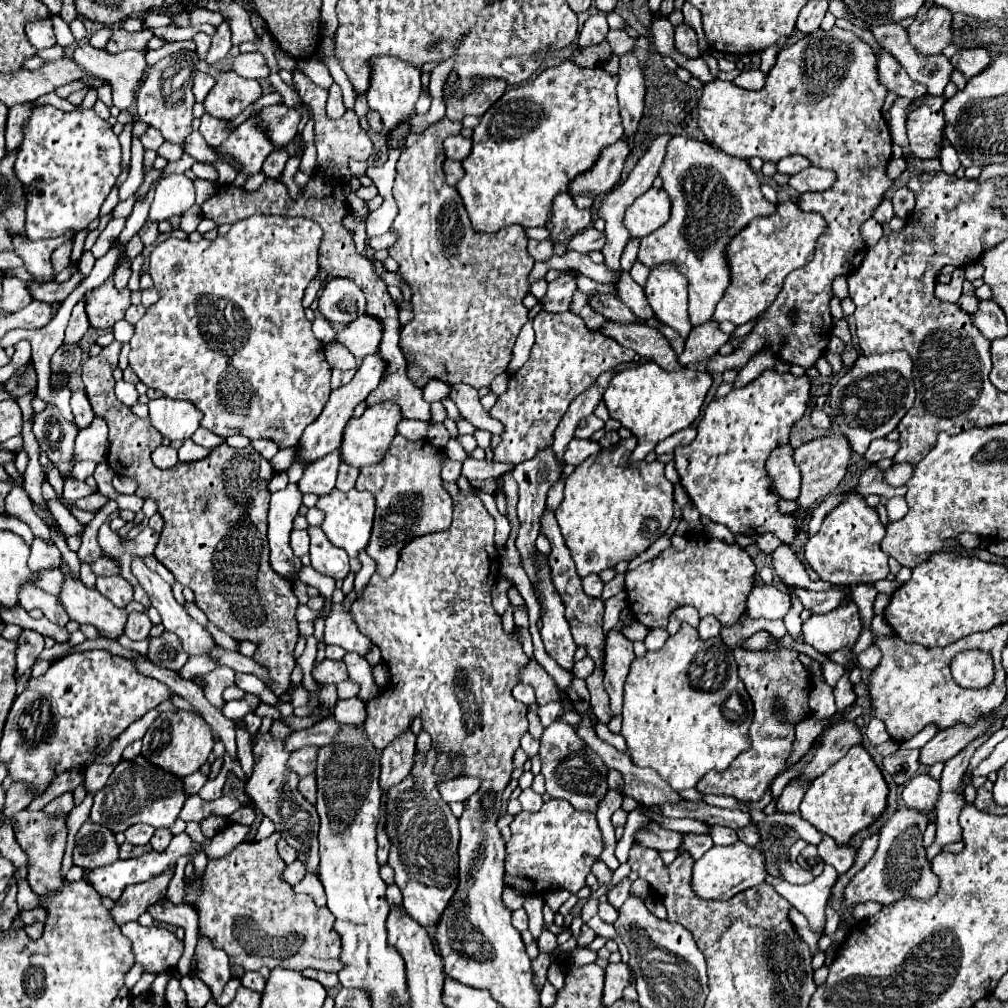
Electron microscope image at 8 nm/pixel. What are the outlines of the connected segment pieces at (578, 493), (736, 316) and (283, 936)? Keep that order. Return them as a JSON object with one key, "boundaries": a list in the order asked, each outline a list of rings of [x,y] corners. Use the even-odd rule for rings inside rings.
{"boundaries":[[[[632,436],[620,440],[616,446],[600,450],[598,454],[586,458],[570,476],[566,476],[564,502],[560,504],[560,510],[556,510],[556,520],[560,522],[564,542],[582,578],[592,572],[598,574],[618,564],[620,560],[632,560],[636,554],[644,552],[652,542],[656,542],[672,522],[674,484],[664,476],[662,462],[630,462],[630,452],[636,448],[636,444],[638,438]]],[[[788,200],[778,204],[776,214],[754,219],[742,234],[730,242],[728,258],[732,266],[732,284],[728,286],[722,302],[718,302],[714,318],[728,320],[736,326],[756,320],[766,312],[782,290],[782,280],[796,268],[802,268],[814,256],[816,240],[826,230],[826,222],[818,212],[804,212],[796,202]]],[[[280,832],[260,840],[260,842],[244,842],[236,846],[232,854],[220,858],[218,862],[208,862],[204,876],[197,873],[192,875],[192,883],[186,882],[186,896],[184,902],[196,904],[200,914],[198,928],[212,940],[212,944],[224,950],[230,958],[230,964],[244,966],[246,970],[260,970],[268,966],[270,970],[282,966],[286,970],[302,972],[306,968],[314,970],[334,970],[338,972],[338,958],[340,958],[340,938],[334,934],[334,916],[328,908],[318,908],[314,900],[306,894],[296,894],[294,888],[282,878],[286,870],[286,862],[280,858],[276,844],[282,838]]]]}

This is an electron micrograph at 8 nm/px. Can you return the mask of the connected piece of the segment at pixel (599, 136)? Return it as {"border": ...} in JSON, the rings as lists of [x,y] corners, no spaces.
{"border":[[[568,58],[560,66],[542,70],[540,76],[532,80],[532,86],[526,82],[518,88],[508,88],[502,98],[490,106],[474,128],[472,154],[462,162],[466,176],[456,186],[474,230],[494,234],[512,224],[522,224],[526,228],[546,226],[552,218],[554,196],[566,192],[574,176],[590,170],[602,150],[622,138],[616,84],[618,76],[606,74],[602,66],[584,68]]]}

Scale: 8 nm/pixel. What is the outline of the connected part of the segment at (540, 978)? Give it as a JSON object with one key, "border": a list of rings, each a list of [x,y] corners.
{"border":[[[540,953],[539,956],[532,961],[532,971],[534,972],[534,984],[541,991],[546,981],[546,975],[551,965],[551,957],[546,953]]]}

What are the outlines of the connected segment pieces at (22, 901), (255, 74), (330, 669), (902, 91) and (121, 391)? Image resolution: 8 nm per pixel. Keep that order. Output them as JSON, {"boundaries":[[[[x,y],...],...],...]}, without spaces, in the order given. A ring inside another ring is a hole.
{"boundaries":[[[[18,880],[18,908],[20,910],[30,910],[40,906],[42,896],[38,896],[36,892],[32,892],[28,880]]],[[[250,52],[250,54],[238,54],[234,58],[234,72],[238,72],[242,78],[266,78],[270,74],[266,66],[266,58],[260,52]]],[[[324,658],[322,662],[314,664],[312,676],[320,684],[340,684],[340,682],[344,682],[348,678],[348,672],[346,672],[346,664],[344,662]]],[[[880,46],[880,50],[876,52],[876,60],[878,60],[878,80],[896,96],[906,96],[910,100],[926,94],[926,86],[912,82],[910,76],[906,74],[906,70],[898,64],[898,60]]],[[[124,380],[116,382],[116,396],[120,402],[124,402],[126,406],[134,406],[138,402],[138,392],[134,384],[128,384]]]]}

